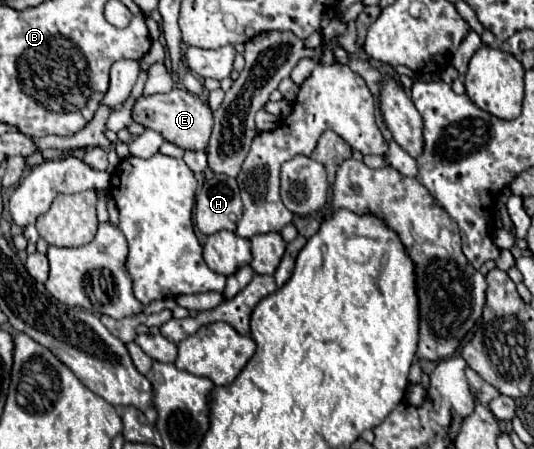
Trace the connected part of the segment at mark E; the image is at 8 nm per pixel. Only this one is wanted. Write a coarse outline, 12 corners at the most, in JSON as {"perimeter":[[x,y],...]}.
{"perimeter":[[191,92],[141,94],[131,118],[183,150],[205,150],[209,106]]}

